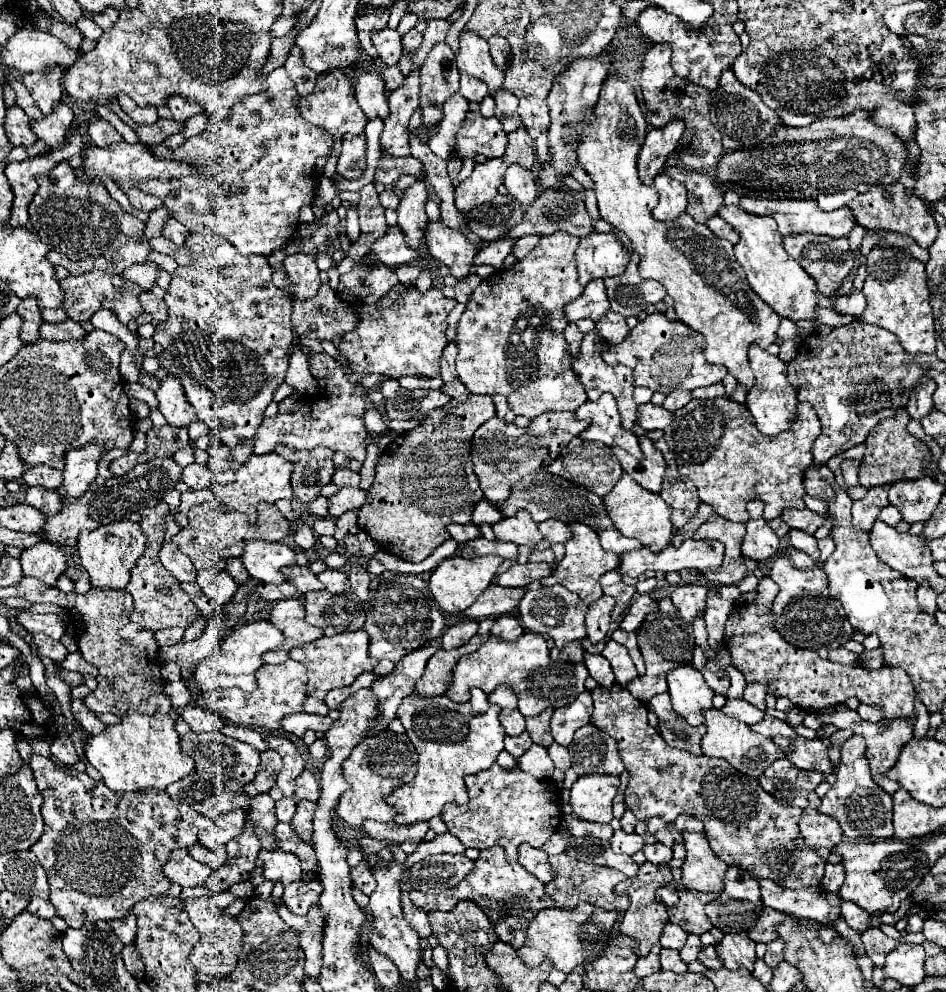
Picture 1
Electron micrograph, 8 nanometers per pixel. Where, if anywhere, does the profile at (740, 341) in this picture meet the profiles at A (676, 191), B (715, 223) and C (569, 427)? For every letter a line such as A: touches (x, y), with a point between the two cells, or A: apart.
A: touches (657, 204)
B: touches (717, 236)
C: apart

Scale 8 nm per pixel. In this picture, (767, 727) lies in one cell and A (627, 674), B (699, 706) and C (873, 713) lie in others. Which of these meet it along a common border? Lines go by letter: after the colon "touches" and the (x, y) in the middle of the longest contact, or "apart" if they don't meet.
A: apart
B: apart
C: apart

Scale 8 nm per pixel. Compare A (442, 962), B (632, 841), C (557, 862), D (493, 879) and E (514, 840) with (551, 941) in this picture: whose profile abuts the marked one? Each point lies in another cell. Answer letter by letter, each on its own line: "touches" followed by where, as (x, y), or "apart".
A: apart
B: apart
C: touches (589, 903)
D: touches (530, 921)
E: apart

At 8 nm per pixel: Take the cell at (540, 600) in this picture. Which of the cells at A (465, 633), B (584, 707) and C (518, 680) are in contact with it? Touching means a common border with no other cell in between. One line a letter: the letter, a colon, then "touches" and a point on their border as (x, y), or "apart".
A: apart
B: apart
C: touches (537, 634)

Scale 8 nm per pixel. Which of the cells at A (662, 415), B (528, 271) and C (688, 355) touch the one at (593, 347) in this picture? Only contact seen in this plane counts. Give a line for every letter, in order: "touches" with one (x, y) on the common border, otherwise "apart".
A: touches (636, 414)
B: touches (579, 379)
C: touches (617, 364)

